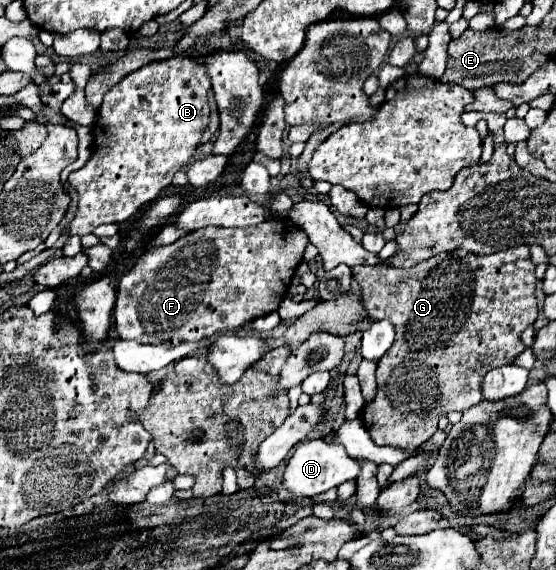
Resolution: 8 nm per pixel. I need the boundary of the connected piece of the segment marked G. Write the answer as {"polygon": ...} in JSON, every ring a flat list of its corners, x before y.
{"polygon":[[528,246,508,248,490,256,476,256,460,248,442,252,414,268,394,268,384,264,352,268,354,278,362,286,362,298,370,318,388,318,396,328,392,348,378,360,376,400,359,416,376,445,402,448,408,452,416,450,438,430,440,416,454,410,464,412,482,400,480,378,492,368,514,364,516,356,526,350,520,336,538,318,534,296,538,280,534,268]]}

